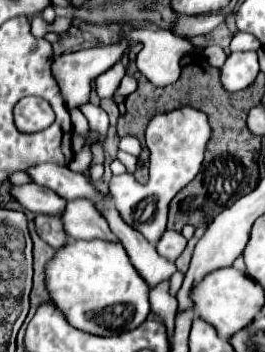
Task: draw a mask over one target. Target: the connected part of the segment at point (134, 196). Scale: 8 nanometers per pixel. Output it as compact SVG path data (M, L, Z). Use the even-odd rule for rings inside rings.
M182 107L164 115L156 115L152 117L146 129L146 147L150 151L148 183L138 183L132 173L112 175L110 193L116 211L126 223L130 223L130 227L140 231L152 245L156 245L162 233L166 231L168 203L182 187L186 187L198 175L204 161L204 149L208 139L210 139L208 119L204 113L192 107Z

